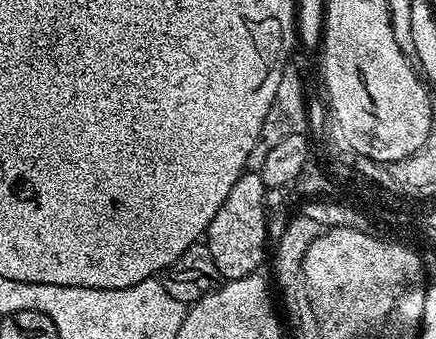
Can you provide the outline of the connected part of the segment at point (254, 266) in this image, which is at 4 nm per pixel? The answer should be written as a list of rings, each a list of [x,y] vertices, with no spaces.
[[[244,172],[238,183],[230,187],[230,195],[226,195],[222,207],[218,207],[218,215],[210,219],[206,243],[210,247],[210,255],[214,255],[214,263],[224,281],[237,281],[261,268],[259,265],[264,261],[264,244],[268,241],[270,216],[264,203],[264,190],[259,172]]]

